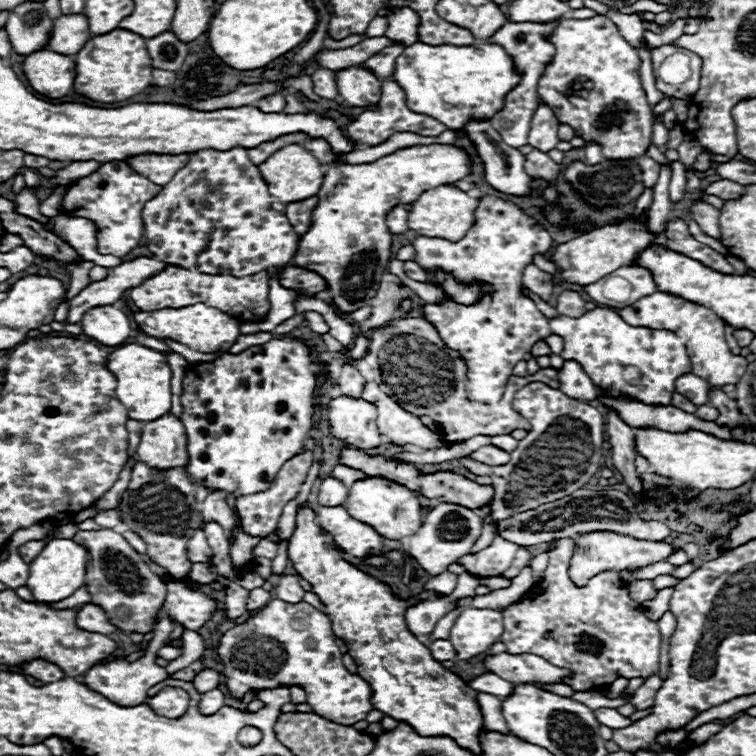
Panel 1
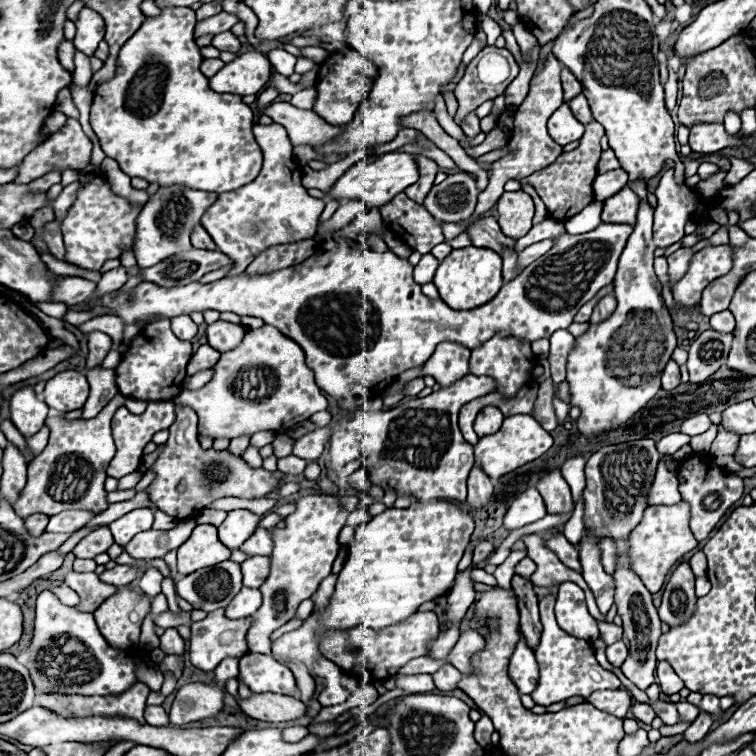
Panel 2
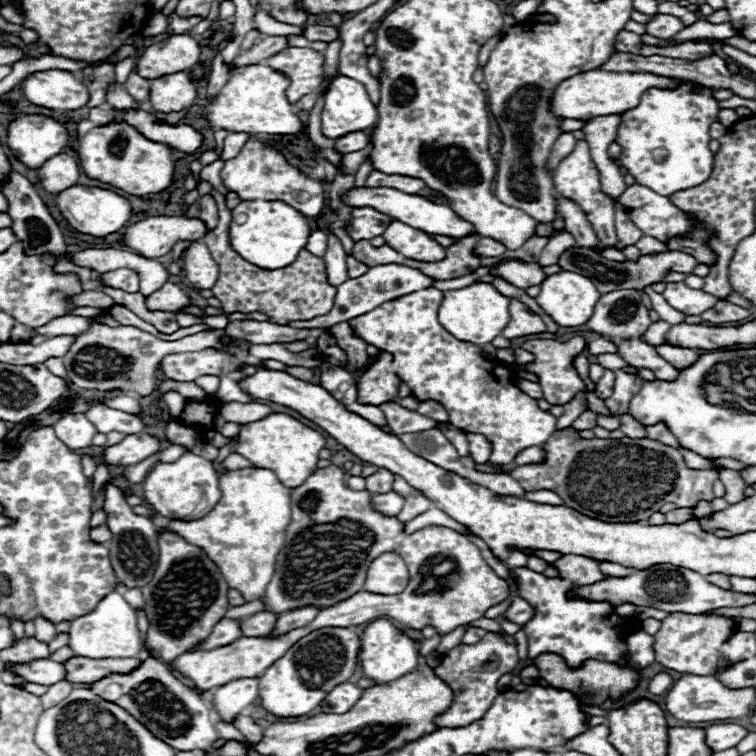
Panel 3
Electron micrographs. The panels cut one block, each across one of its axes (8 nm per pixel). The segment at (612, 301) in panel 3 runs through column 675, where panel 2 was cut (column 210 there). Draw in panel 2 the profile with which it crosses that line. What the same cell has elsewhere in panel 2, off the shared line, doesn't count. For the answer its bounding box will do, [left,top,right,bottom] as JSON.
[188,368,214,390]

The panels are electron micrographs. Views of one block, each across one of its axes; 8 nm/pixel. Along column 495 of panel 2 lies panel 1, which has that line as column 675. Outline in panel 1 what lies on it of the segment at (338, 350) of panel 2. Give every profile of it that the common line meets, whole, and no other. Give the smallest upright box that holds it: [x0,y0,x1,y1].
[618,292,748,386]

